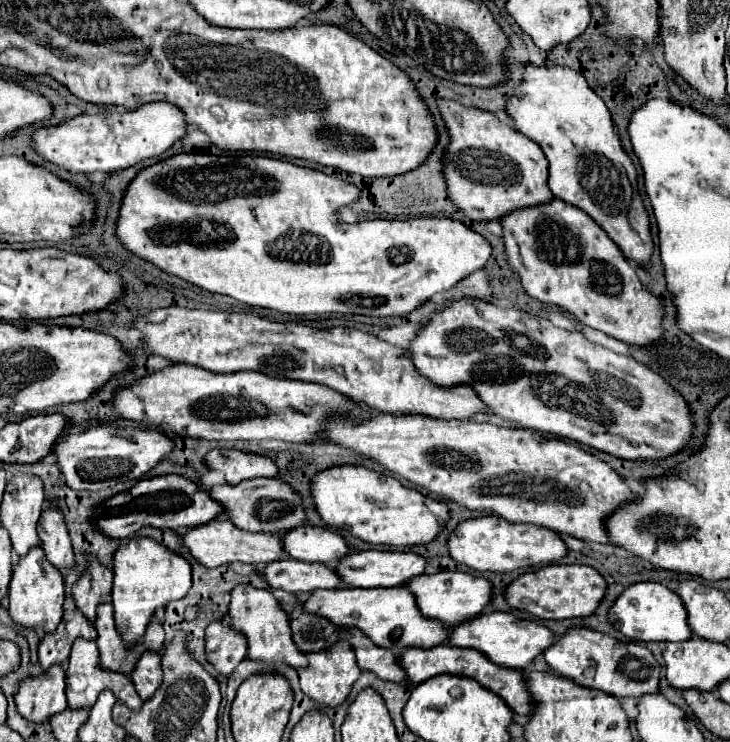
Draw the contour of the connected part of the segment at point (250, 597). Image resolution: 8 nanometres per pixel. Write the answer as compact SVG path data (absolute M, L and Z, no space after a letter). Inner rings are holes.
M240 584L232 590L230 602L230 626L238 628L248 638L248 658L254 662L286 662L294 668L306 666L306 656L296 648L290 636L290 620L282 610L280 602L270 594L270 590L254 588L252 584Z

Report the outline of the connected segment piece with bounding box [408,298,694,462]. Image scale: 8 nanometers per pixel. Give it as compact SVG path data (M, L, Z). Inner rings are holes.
M464 298L452 302L444 312L436 314L432 322L422 326L416 340L410 342L408 356L422 376L440 386L470 384L490 412L512 420L518 428L580 442L622 460L666 460L686 450L694 436L694 420L688 402L654 370L636 362L632 356L622 356L592 344L582 332L556 328L550 320L516 308L500 308L482 300L470 304Z

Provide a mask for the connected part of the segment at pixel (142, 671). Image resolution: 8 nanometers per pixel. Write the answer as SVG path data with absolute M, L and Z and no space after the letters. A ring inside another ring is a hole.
M146 652L130 674L130 680L136 686L136 692L142 700L148 700L156 688L162 682L162 668L160 668L160 654L158 652Z

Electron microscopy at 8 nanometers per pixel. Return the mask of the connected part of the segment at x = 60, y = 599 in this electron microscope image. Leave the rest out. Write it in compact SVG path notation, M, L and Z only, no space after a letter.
M42 546L32 548L26 556L20 556L12 568L10 580L10 616L22 626L30 626L38 632L54 632L62 620L62 604L64 604L64 578L42 552Z

